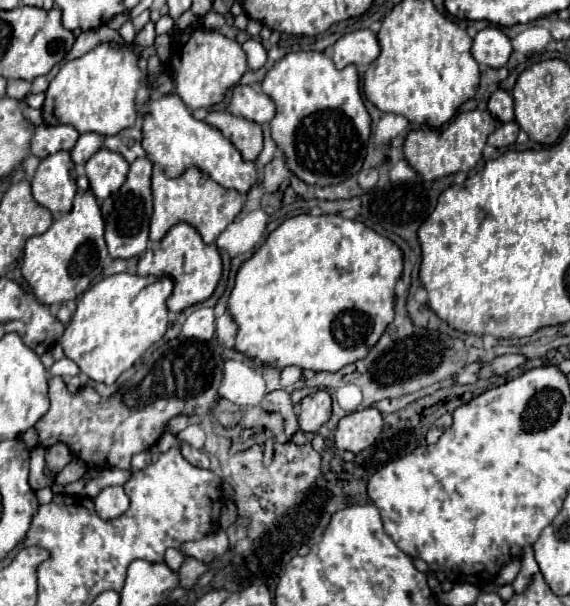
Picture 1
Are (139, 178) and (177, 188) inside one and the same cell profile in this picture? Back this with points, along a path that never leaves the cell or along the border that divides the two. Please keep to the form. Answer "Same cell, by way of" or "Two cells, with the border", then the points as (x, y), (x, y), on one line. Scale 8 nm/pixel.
Two cells, with the border (151, 245), (149, 242), (149, 226), (151, 216), (153, 213), (153, 197), (152, 190), (150, 187), (150, 179), (153, 164)

